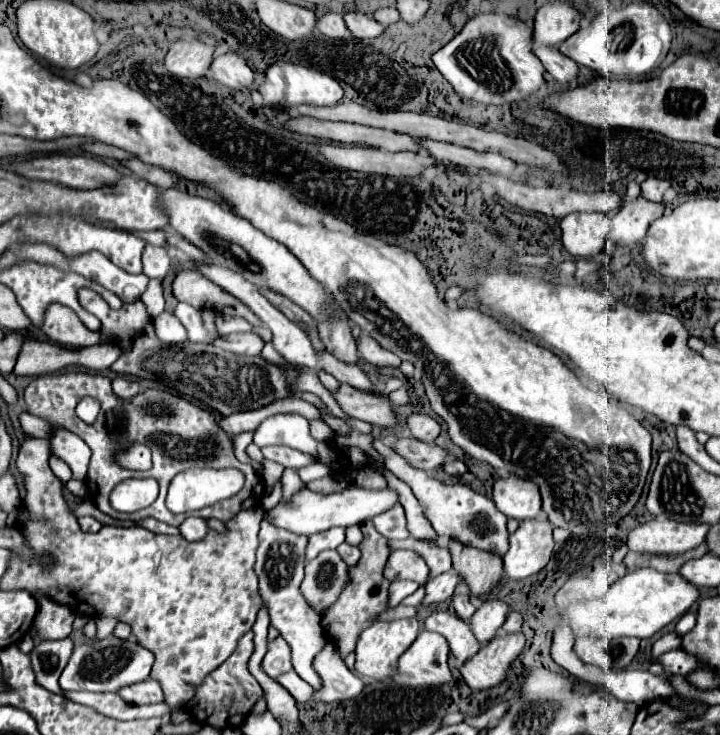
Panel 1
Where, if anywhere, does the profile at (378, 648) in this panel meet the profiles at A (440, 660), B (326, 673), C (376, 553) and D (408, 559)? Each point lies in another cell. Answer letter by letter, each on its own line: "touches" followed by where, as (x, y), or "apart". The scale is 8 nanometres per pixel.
A: touches (404, 651)
B: touches (358, 674)
C: touches (360, 634)
D: apart

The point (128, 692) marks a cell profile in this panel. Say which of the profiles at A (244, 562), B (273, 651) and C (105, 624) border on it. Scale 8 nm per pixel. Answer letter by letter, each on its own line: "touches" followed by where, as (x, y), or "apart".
A: touches (160, 686)
B: apart
C: apart

